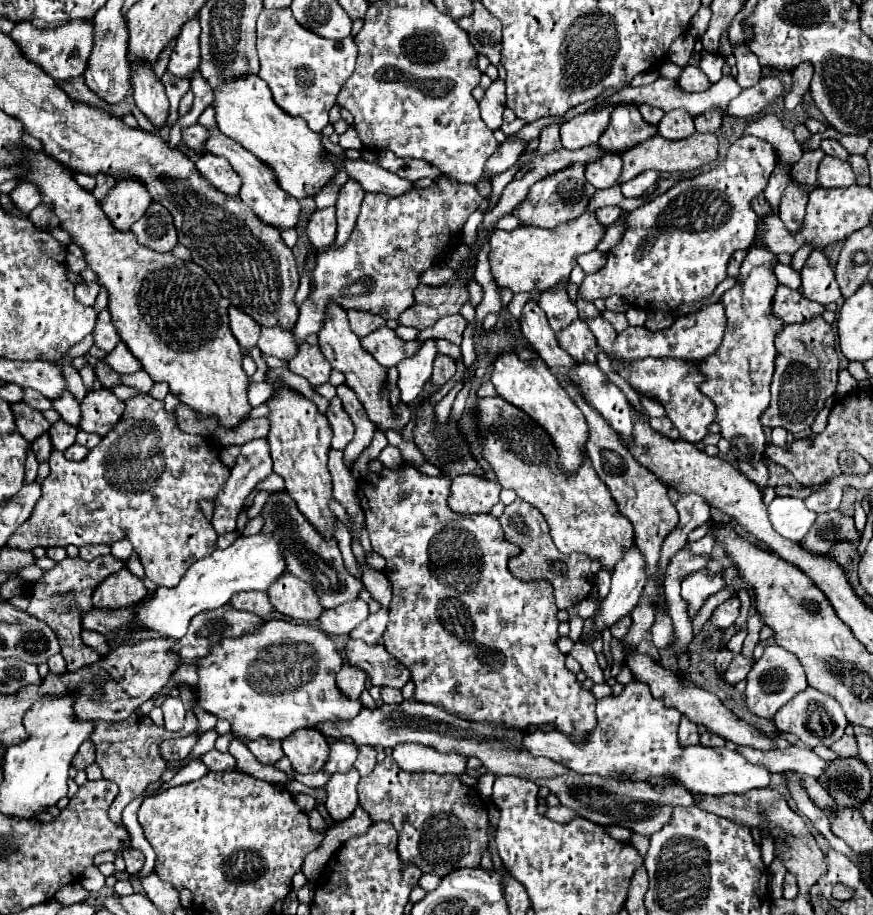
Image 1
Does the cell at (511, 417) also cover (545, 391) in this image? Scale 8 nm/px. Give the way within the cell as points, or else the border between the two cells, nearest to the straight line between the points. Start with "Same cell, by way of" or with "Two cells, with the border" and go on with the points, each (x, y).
Two cells, with the border (498, 396), (507, 400), (515, 407), (521, 408), (531, 419), (535, 420), (535, 423), (545, 428), (547, 435), (551, 436), (554, 446), (558, 451)

